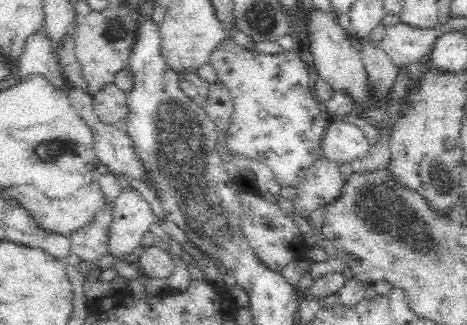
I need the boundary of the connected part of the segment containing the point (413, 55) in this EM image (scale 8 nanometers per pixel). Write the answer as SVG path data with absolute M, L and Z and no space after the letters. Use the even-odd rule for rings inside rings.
M398 22L387 27L381 47L399 69L419 62L434 45L436 38L449 32L442 23L436 28L421 29Z

